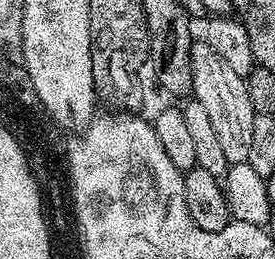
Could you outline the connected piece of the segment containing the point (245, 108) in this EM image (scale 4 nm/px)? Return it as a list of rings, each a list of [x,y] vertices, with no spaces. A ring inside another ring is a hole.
[[[202,40],[192,43],[192,94],[194,101],[206,107],[210,115],[210,124],[214,124],[214,133],[222,144],[222,152],[229,166],[247,162],[250,156],[250,139],[257,114],[250,104],[250,92],[245,78],[238,76],[221,60],[214,48]]]

